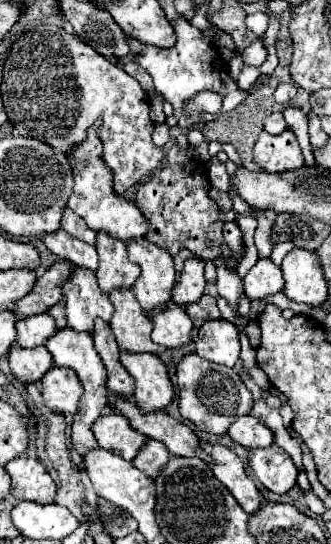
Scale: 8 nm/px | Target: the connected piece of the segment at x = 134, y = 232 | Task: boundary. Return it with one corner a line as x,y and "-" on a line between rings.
89,132
85,144
81,148
75,148
69,162
75,172
75,186
73,196
69,198
69,208
81,218
85,218
89,228
93,228
95,232
107,232
121,242
137,240
147,234
149,222
139,212
139,208
127,202
123,196
113,196
113,174
101,160
101,140
97,140
95,132

